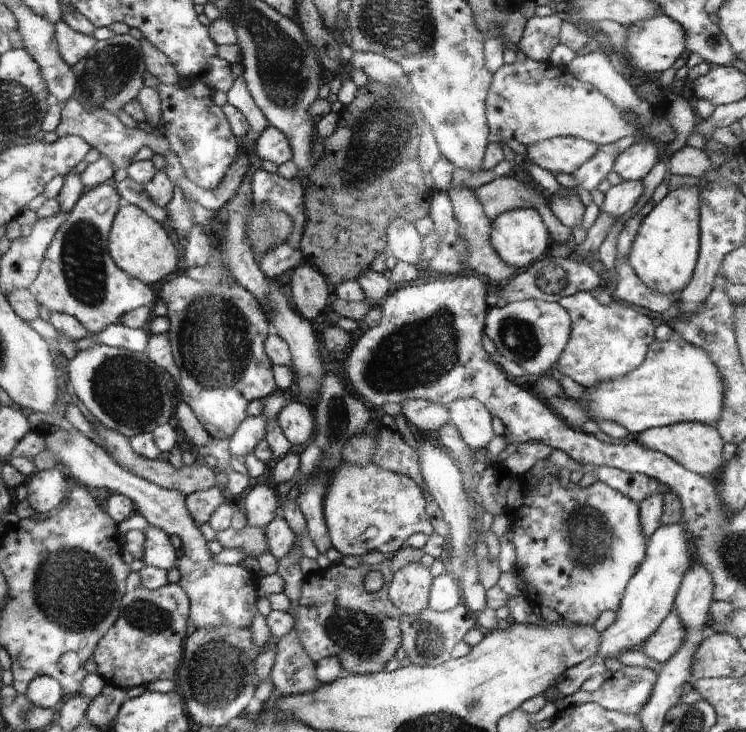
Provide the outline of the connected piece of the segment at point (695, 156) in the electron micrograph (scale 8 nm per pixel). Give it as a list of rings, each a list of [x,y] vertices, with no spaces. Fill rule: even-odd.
[[[684,146],[665,159],[667,171],[672,174],[680,174],[680,176],[702,177],[714,168],[714,164],[705,150],[689,146]]]

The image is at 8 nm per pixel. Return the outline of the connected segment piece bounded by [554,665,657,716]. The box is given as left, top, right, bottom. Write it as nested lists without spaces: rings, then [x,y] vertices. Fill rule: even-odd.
[[[630,665],[622,666],[620,670],[616,670],[606,679],[606,682],[602,684],[600,690],[596,692],[586,692],[579,689],[572,695],[565,696],[562,702],[556,702],[556,710],[564,710],[568,706],[580,706],[580,704],[596,703],[602,706],[602,708],[610,709],[612,711],[621,712],[628,716],[637,716],[638,712],[646,706],[646,702],[650,700],[652,689],[657,681],[657,674],[654,670],[644,667],[631,667]]]

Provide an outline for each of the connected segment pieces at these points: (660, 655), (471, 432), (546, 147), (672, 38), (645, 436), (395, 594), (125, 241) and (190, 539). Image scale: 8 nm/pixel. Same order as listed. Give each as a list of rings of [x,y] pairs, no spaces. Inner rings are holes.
[[[674,608],[665,622],[641,646],[640,650],[650,660],[656,660],[662,664],[662,662],[668,662],[682,646],[686,646],[684,642],[686,642],[686,628],[684,628],[684,622],[680,620],[680,616]]]
[[[462,398],[449,404],[452,424],[469,449],[484,449],[492,440],[492,413],[478,398]]]
[[[554,137],[528,146],[525,159],[556,174],[571,174],[597,154],[600,147],[583,138]]]
[[[662,12],[638,20],[635,25],[627,27],[627,30],[628,37],[624,44],[628,58],[632,62],[632,69],[634,64],[636,69],[642,70],[645,74],[668,70],[688,47],[688,33],[685,28],[682,28],[673,17],[666,16]]]
[[[680,422],[670,426],[662,426],[641,432],[637,436],[638,442],[646,448],[665,453],[672,460],[682,464],[690,472],[707,477],[708,474],[716,474],[722,468],[722,446],[725,446],[724,438],[713,425],[698,422]]]
[[[410,563],[393,573],[388,586],[389,598],[406,616],[418,616],[428,608],[428,592],[432,592],[432,573],[421,563]]]
[[[124,203],[122,212],[118,212],[118,220],[113,220],[113,223],[114,232],[109,232],[109,252],[114,252],[114,260],[118,260],[118,264],[130,272],[130,276],[154,287],[154,282],[167,278],[170,272],[178,268],[178,254],[170,236],[138,205]]]
[[[76,427],[60,428],[45,437],[58,463],[68,472],[73,483],[82,483],[90,488],[108,488],[127,496],[151,526],[161,528],[171,535],[176,534],[180,538],[182,557],[177,564],[181,576],[178,583],[190,597],[192,622],[197,629],[218,630],[222,626],[250,626],[257,612],[257,578],[240,565],[225,565],[214,560],[214,555],[206,546],[204,535],[196,526],[197,521],[190,516],[185,496],[181,492],[159,487],[125,470],[102,446],[98,446]]]

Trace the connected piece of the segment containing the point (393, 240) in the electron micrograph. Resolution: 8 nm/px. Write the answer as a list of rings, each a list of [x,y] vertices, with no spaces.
[[[394,219],[388,227],[387,254],[415,267],[424,266],[422,240],[423,236],[416,230],[415,224]]]

